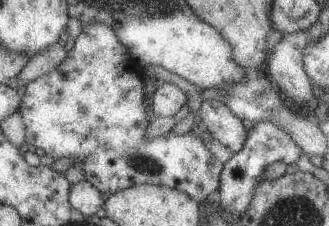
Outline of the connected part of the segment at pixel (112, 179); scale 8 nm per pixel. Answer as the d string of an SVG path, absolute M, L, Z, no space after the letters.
M103 23L81 25L74 45L67 56L47 74L25 84L21 91L20 115L25 129L25 140L30 147L43 150L55 159L70 159L81 168L84 180L100 193L113 194L121 189L142 184L161 185L179 189L201 203L208 194L218 190L222 163L190 132L167 138L167 152L145 152L147 148L145 107L143 107L144 77L135 70L133 60L119 42L117 35Z

